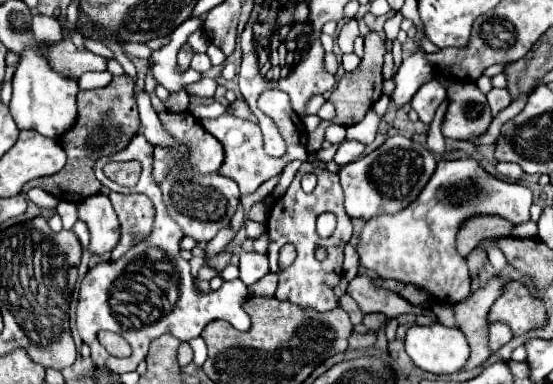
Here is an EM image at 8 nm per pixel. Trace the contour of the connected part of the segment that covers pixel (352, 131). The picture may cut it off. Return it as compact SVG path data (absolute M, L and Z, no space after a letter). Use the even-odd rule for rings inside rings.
M370 109L368 115L364 117L364 121L360 121L360 123L346 129L348 131L346 139L356 139L356 141L360 141L364 145L370 145L374 141L374 137L376 137L378 123L380 123L380 117Z

